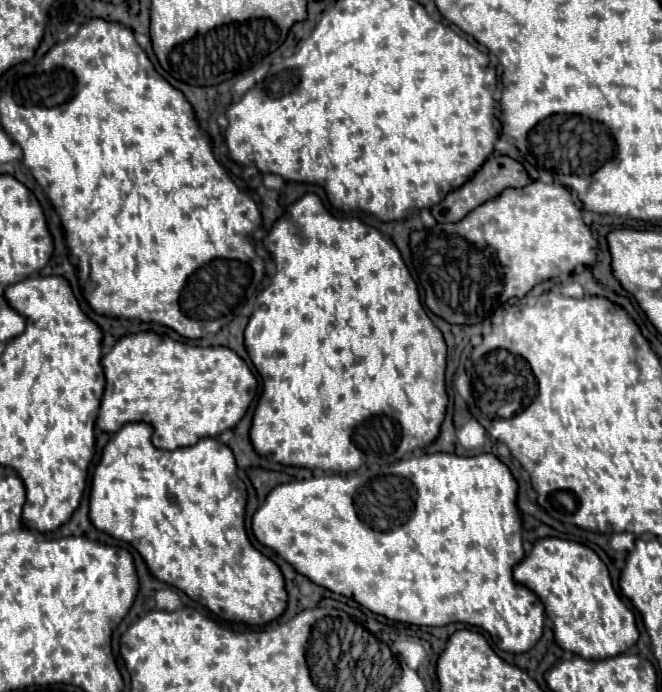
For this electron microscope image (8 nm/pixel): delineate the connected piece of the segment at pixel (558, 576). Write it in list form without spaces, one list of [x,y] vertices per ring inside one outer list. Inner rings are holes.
[[[545,537],[515,567],[515,581],[529,587],[545,603],[547,617],[555,623],[555,641],[585,659],[607,659],[625,653],[639,639],[635,615],[615,593],[611,575],[601,557],[583,543]]]

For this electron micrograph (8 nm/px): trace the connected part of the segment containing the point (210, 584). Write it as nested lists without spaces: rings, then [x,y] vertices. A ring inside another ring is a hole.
[[[127,423],[107,443],[91,483],[89,517],[93,525],[115,539],[133,545],[157,579],[185,591],[217,617],[249,625],[265,625],[277,619],[287,607],[285,579],[277,563],[257,551],[247,537],[247,487],[237,477],[233,451],[211,437],[201,439],[191,447],[165,451],[151,443],[151,435],[153,427],[149,423]],[[171,493],[177,497],[175,503],[169,501]]]

